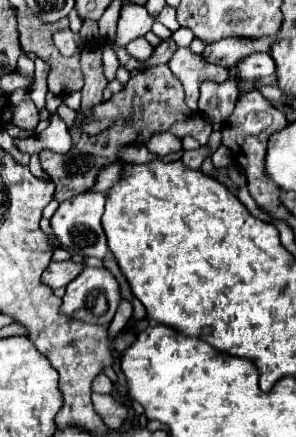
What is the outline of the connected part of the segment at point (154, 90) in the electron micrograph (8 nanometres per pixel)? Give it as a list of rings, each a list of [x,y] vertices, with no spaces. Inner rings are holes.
[[[159,64],[153,68],[147,68],[147,72],[139,72],[135,74],[127,88],[121,90],[119,94],[113,94],[113,98],[109,102],[101,102],[99,106],[93,108],[95,116],[99,118],[113,118],[115,124],[97,134],[97,136],[87,136],[81,134],[77,130],[79,120],[81,120],[81,112],[75,126],[71,128],[71,138],[77,138],[77,148],[73,148],[69,154],[61,156],[49,150],[39,152],[39,160],[41,160],[41,168],[51,176],[51,180],[55,182],[55,200],[61,204],[69,198],[73,198],[75,194],[83,194],[87,190],[91,190],[91,186],[95,184],[97,172],[109,164],[117,160],[117,152],[121,150],[121,146],[125,144],[145,144],[153,134],[161,134],[161,132],[173,132],[175,136],[183,138],[183,136],[193,136],[201,146],[207,144],[213,126],[211,122],[207,122],[201,114],[195,116],[193,110],[189,110],[189,106],[183,100],[183,86],[181,82],[173,76],[173,72],[169,70],[167,64]]]

